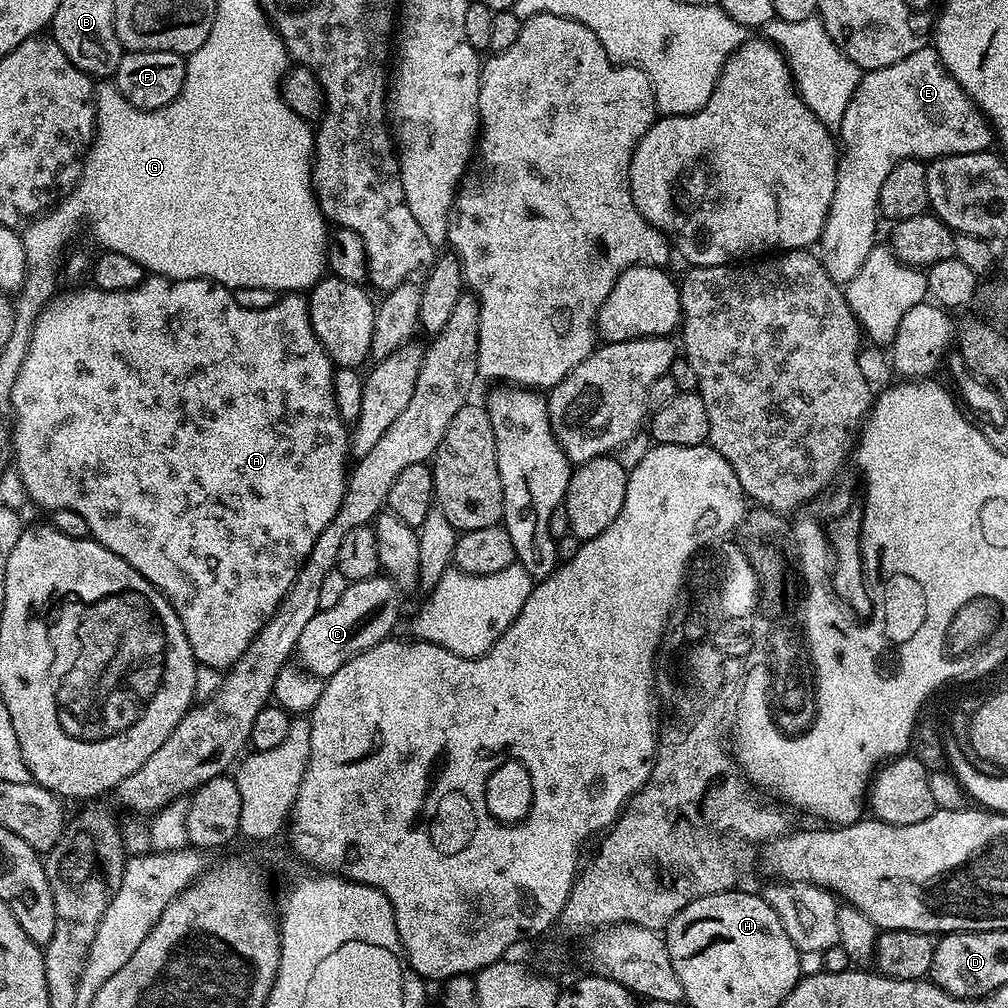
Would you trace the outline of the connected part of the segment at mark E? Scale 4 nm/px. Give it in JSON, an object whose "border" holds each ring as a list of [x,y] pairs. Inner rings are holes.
{"border":[[[935,47],[916,48],[914,54],[890,66],[865,71],[838,129],[834,198],[818,241],[826,274],[836,284],[847,285],[870,258],[870,250],[878,244],[876,220],[882,182],[898,162],[931,162],[942,156],[987,152],[992,144],[994,133],[988,117],[946,70]]]}

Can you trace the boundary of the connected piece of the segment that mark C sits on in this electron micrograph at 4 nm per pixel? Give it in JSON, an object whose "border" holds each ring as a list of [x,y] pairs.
{"border":[[[385,574],[351,581],[338,603],[330,606],[330,610],[320,610],[314,614],[314,618],[310,618],[309,624],[302,629],[302,638],[298,638],[295,651],[299,667],[314,676],[327,678],[333,676],[350,658],[373,648],[376,643],[372,640],[372,608],[390,594],[390,588],[397,588],[396,583]]]}

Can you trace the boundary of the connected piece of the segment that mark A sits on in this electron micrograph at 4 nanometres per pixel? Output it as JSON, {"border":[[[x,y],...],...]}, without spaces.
{"border":[[[145,275],[144,281],[130,290],[114,290],[107,292],[95,286],[80,288],[77,292],[64,292],[61,296],[53,295],[48,303],[41,308],[36,318],[36,325],[32,328],[30,338],[30,350],[26,352],[26,362],[22,362],[22,370],[18,370],[18,378],[14,378],[14,390],[10,390],[10,427],[12,429],[12,455],[14,457],[14,470],[22,478],[24,491],[27,499],[36,504],[41,504],[47,510],[74,510],[86,522],[88,535],[91,539],[97,540],[106,550],[118,554],[142,578],[149,580],[152,585],[159,590],[168,604],[178,614],[182,622],[182,630],[186,630],[186,638],[190,642],[190,650],[194,654],[197,665],[214,668],[217,670],[227,670],[231,668],[242,654],[246,654],[246,646],[254,642],[254,638],[266,626],[266,622],[278,610],[284,595],[290,590],[290,584],[298,574],[300,567],[306,562],[310,550],[314,546],[314,541],[318,539],[318,534],[326,530],[326,525],[330,523],[330,518],[338,514],[338,506],[342,506],[344,491],[348,485],[348,473],[350,471],[350,428],[342,417],[334,398],[334,382],[332,374],[334,365],[328,356],[328,351],[322,346],[320,339],[314,334],[308,313],[308,301],[300,294],[284,294],[279,297],[276,304],[268,306],[266,309],[246,309],[235,301],[233,289],[213,280],[171,280],[165,276]]]}

